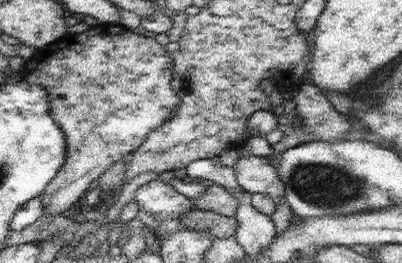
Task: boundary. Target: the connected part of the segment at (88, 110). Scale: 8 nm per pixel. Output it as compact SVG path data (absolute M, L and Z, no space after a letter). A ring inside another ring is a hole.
M101 22L98 25L90 27L90 29L76 35L68 32L66 35L58 38L54 43L36 49L35 54L33 54L29 59L26 59L23 66L23 74L20 75L20 78L23 78L27 82L38 84L48 92L50 98L51 116L53 117L55 123L61 127L63 133L65 133L65 141L67 141L67 156L63 167L59 170L59 172L57 172L55 178L47 184L47 189L39 195L41 202L43 202L44 214L42 215L59 215L62 212L69 210L69 208L82 203L83 198L85 197L84 193L87 189L89 189L93 180L98 180L98 178L101 177L101 175L103 175L103 173L105 173L107 169L111 168L111 166L113 166L117 161L121 161L124 156L137 150L137 148L143 144L143 141L147 139L147 135L151 133L151 130L157 129L167 123L167 121L171 118L171 115L174 114L175 108L182 103L179 96L175 94L175 91L171 86L173 71L174 62L172 53L167 51L165 46L157 43L157 41L155 41L155 37L146 37L144 34L139 35L137 32L126 30L122 24L111 24L109 22Z

